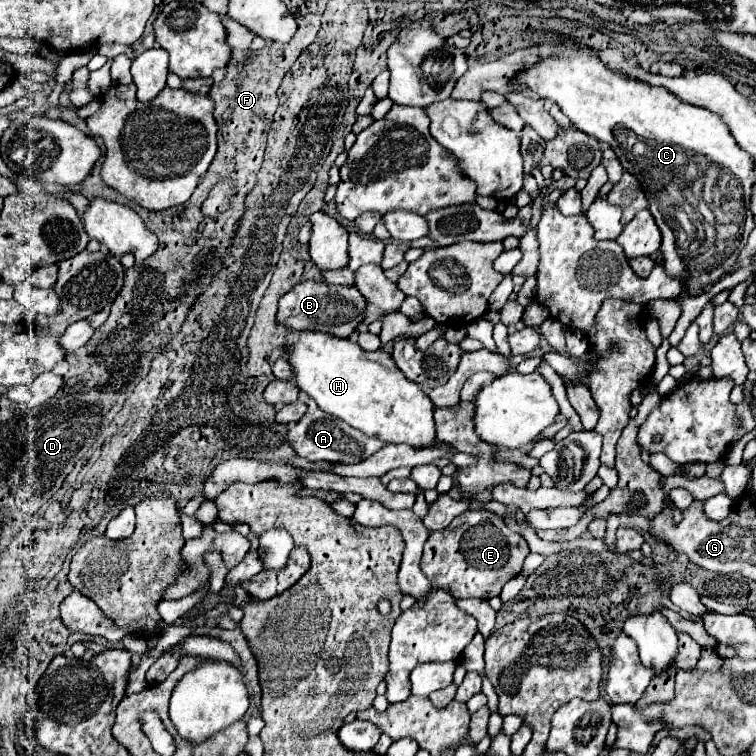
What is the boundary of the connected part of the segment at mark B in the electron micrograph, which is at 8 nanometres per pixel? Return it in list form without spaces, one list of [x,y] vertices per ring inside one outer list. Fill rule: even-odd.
[[[300,282],[290,292],[280,298],[278,324],[284,324],[290,330],[320,330],[334,336],[348,338],[364,322],[366,298],[354,286],[332,286],[326,282]]]

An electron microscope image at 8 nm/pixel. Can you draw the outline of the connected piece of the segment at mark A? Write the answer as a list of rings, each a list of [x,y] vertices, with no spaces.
[[[314,400],[308,402],[306,414],[298,422],[288,426],[288,442],[298,456],[318,462],[340,462],[340,464],[358,464],[386,446],[386,442],[382,442],[380,438],[364,436],[364,432],[348,426],[340,418],[322,412]]]

